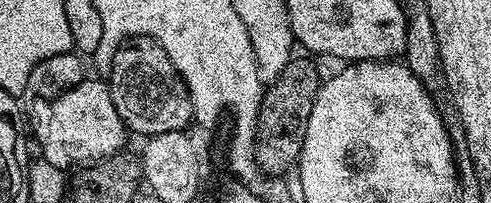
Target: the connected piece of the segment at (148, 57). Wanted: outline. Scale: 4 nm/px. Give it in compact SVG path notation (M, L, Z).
M135 35L127 39L115 53L114 60L108 68L108 74L110 74L110 79L108 78L110 96L116 105L117 112L133 134L135 131L136 134L142 135L141 137L149 137L160 133L186 131L189 123L195 122L192 97L190 90L186 88L186 83L182 80L182 74L176 69L166 50L159 43L155 43L152 37Z

